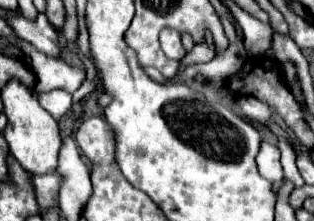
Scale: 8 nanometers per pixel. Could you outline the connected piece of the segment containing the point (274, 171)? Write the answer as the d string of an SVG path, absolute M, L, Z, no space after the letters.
M264 140L262 146L260 146L260 154L258 154L256 162L258 162L260 174L266 180L276 182L276 180L282 180L284 178L282 176L282 166L280 166L280 150L274 144L270 144L270 142Z

